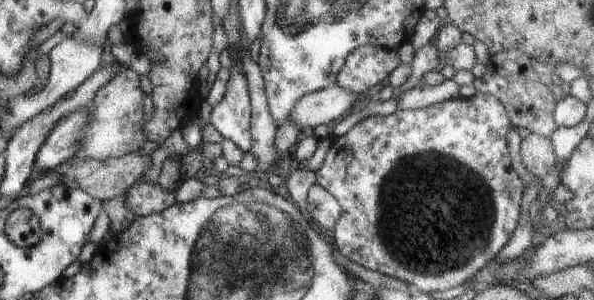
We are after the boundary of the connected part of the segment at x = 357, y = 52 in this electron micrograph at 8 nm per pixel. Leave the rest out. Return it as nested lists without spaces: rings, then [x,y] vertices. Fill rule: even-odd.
[[[372,44],[355,47],[343,60],[335,84],[358,96],[383,80],[400,63],[393,49]]]

